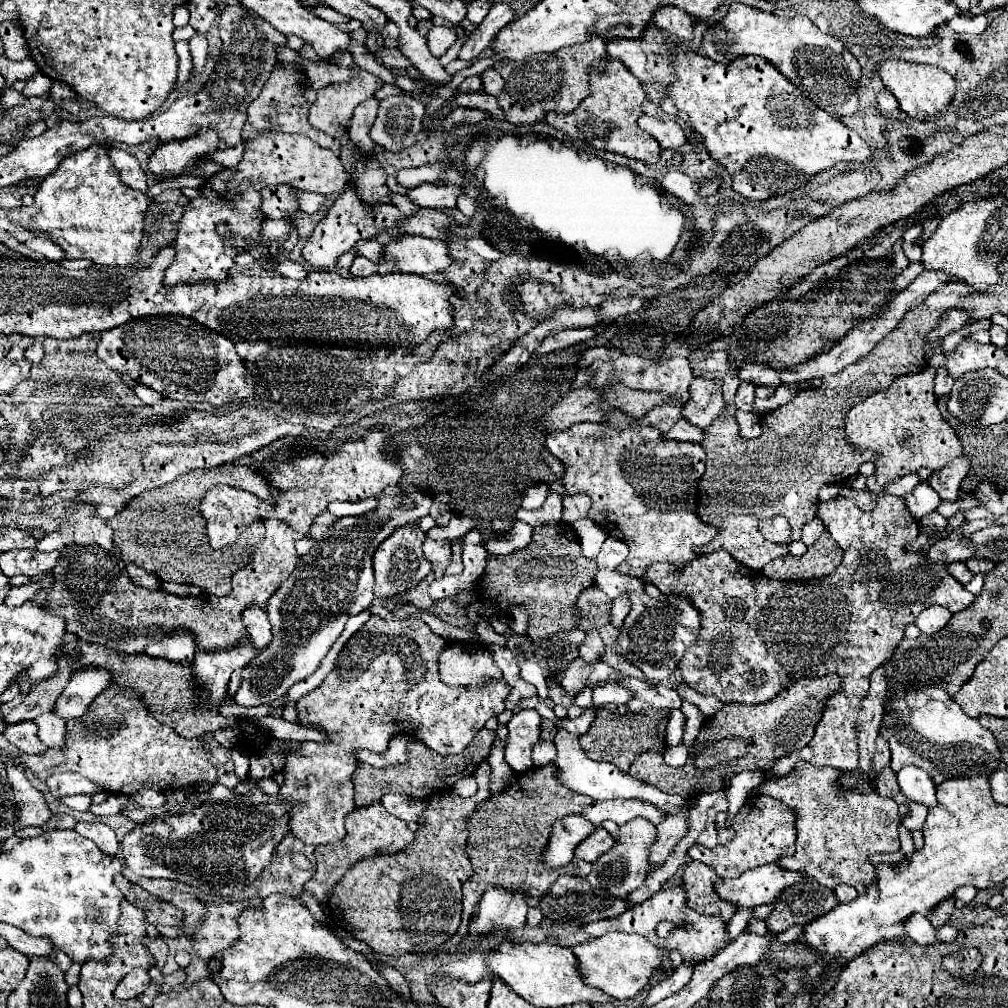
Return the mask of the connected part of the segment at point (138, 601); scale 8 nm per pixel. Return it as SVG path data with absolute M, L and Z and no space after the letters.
M263 520L265 522L265 538L261 542L261 546L255 548L251 562L237 570L233 574L233 590L229 596L195 596L195 598L179 598L173 596L169 592L155 592L155 590L147 590L141 586L135 586L131 582L131 578L127 576L125 564L113 556L113 552L107 552L99 546L65 546L61 550L61 556L55 564L53 572L53 584L47 590L47 600L43 602L43 606L49 610L49 614L59 614L59 618L65 620L65 632L75 634L77 638L85 640L85 642L97 642L105 648L123 652L123 654L143 654L145 646L149 646L151 642L155 642L159 636L169 636L175 630L187 630L195 636L195 644L197 650L205 652L205 650L229 650L231 646L237 646L239 640L249 638L245 624L243 624L243 610L249 606L259 606L263 608L267 604L267 600L277 592L277 588L283 584L283 580L291 574L291 570L299 564L299 556L295 552L295 542L303 538L303 534L295 532L289 524L285 524L283 520Z

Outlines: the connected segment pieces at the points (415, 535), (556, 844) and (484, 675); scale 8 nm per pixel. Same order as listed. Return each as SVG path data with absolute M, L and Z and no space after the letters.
M409 522L397 528L391 534L391 538L385 538L383 544L379 544L379 548L373 554L373 572L375 572L373 592L379 600L405 594L407 590L415 588L431 572L431 564L423 558L423 550L421 550L423 538L425 538L425 532L419 528L419 524Z
M571 814L555 822L555 830L551 834L549 846L543 852L543 860L547 866L563 868L573 860L573 852L587 836L595 832L595 826L583 816Z
M455 642L455 644L447 644L439 656L439 678L443 684L453 686L453 688L475 690L475 688L485 686L491 680L501 680L503 674L501 674L501 668L495 664L491 652L485 646Z

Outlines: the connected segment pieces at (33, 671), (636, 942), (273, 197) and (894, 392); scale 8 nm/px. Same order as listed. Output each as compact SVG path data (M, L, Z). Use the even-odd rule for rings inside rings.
M51 656L51 658L41 658L41 660L35 662L31 668L27 668L25 678L27 678L27 682L29 682L31 686L35 686L35 684L41 682L43 678L47 680L47 678L51 678L51 676L55 676L55 674L57 674L57 662L55 662L55 658Z
M607 932L601 938L575 946L573 952L579 958L579 970L583 970L583 980L587 980L587 984L593 988L605 990L617 1000L635 998L643 988L651 984L651 978L657 970L661 970L663 964L663 954L655 944L639 934L625 932Z
M287 184L263 188L263 212L267 214L267 218L295 220L301 212L297 200L297 188Z
M927 366L919 374L897 378L885 390L871 394L871 398L865 398L847 412L845 432L851 444L859 450L873 450L881 454L881 458L875 462L875 474L867 478L867 488L871 492L879 492L889 482L915 474L919 468L937 472L963 454L955 430L943 420L937 408L937 400L933 396L933 378L935 368Z

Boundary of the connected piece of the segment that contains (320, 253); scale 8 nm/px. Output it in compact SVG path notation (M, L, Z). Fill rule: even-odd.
M347 186L347 190L333 202L333 208L327 212L327 216L315 226L311 238L305 242L305 246L301 250L301 256L311 268L333 270L337 258L343 252L347 252L355 242L367 240L389 228L397 228L399 222L405 218L407 216L393 206L379 206L379 210L375 210L375 214L371 214L371 210L365 210L363 202L359 202L359 198L355 198L355 190L351 190Z

